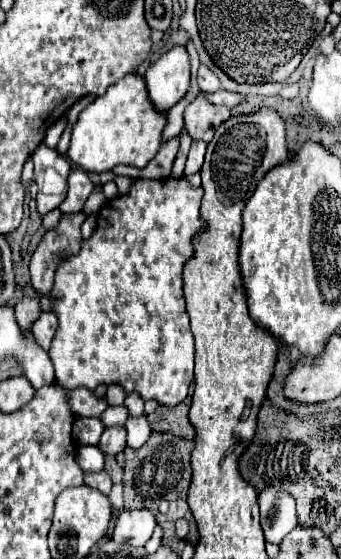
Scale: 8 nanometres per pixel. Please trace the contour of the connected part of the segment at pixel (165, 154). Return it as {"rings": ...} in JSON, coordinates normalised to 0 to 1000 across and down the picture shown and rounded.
{"rings":[[[522,243],[481,254],[463,268],[463,275],[434,290],[428,301],[405,304],[405,301],[381,301],[381,297],[340,297],[334,311],[346,315],[381,315],[381,318],[434,318],[434,322],[469,322],[469,318],[493,318],[510,283],[522,272]]]}

